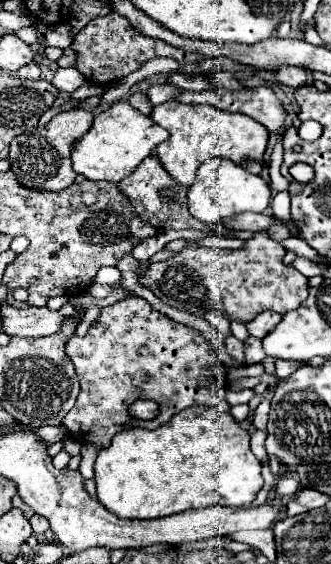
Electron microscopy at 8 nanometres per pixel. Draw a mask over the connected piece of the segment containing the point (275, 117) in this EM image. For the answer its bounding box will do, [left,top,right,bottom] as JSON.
[177,88,287,132]

